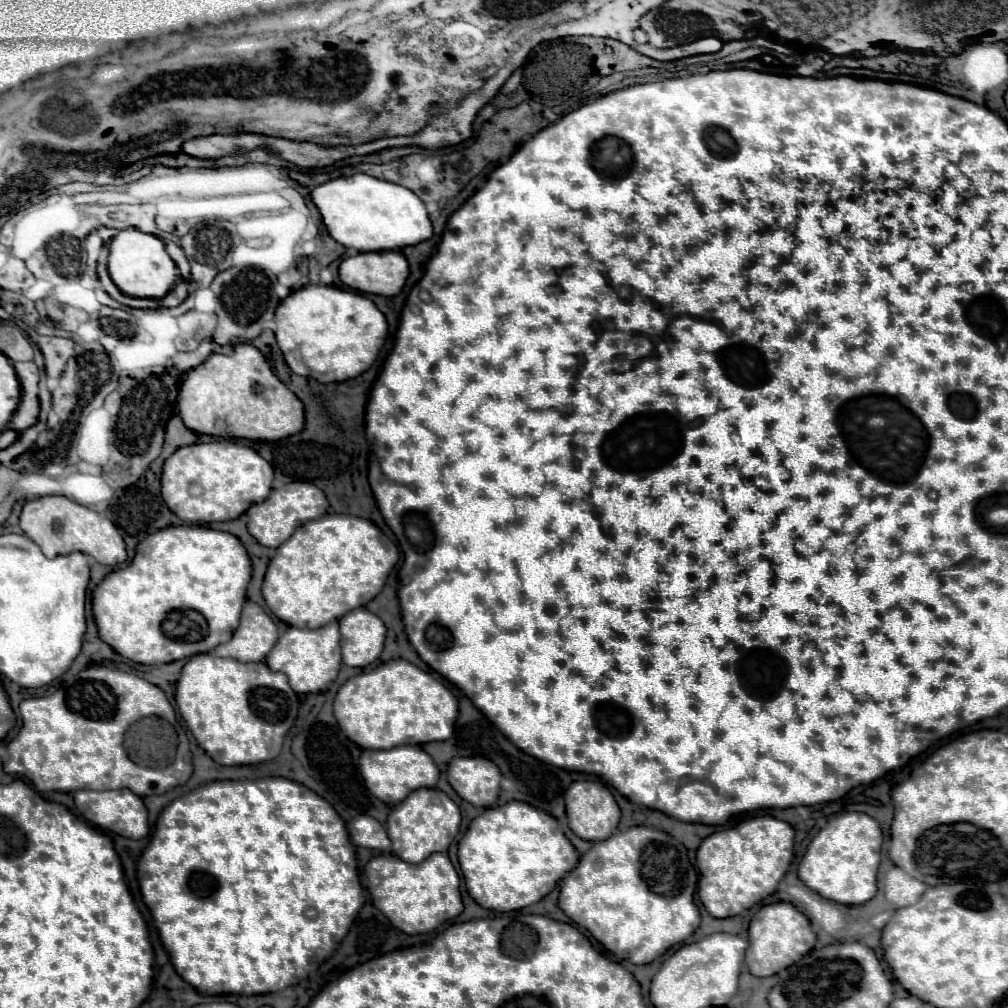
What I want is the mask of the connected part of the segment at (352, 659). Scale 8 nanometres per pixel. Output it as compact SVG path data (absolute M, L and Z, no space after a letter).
M357 608L339 620L341 654L347 666L367 666L375 662L385 644L387 628L383 620L367 608Z

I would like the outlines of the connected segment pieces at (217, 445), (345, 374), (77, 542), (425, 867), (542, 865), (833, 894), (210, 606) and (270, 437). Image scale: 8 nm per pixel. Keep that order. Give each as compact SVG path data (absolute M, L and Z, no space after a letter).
M233 440L183 446L163 464L161 494L167 506L183 522L223 522L239 518L255 502L263 502L271 492L273 468L253 448Z
M309 284L305 288L299 288L291 292L285 300L281 300L279 308L275 310L275 338L279 344L279 350L283 352L283 358L287 366L299 374L299 376L313 376L317 382L343 382L347 378L357 378L363 372L367 372L383 342L387 336L387 320L383 312L365 296L349 290L341 290L335 286L323 286L323 284Z
M43 496L37 500L29 500L23 506L19 518L21 530L43 550L47 558L55 558L61 554L71 554L75 550L93 556L99 564L117 566L127 560L125 542L117 530L117 526L101 516L99 512L73 502L67 496Z
M381 854L381 856L375 856L367 862L364 875L367 876L366 888L373 898L373 904L389 918L389 922L395 928L399 928L405 934L433 932L437 926L441 926L443 922L447 922L451 918L457 918L463 912L463 900L461 900L461 892L459 892L461 878L459 878L457 870L453 868L447 854L431 854L421 864L409 864L393 854L385 854L385 856Z
M507 802L479 814L459 840L459 866L473 900L487 910L511 912L545 898L579 862L559 822L527 802Z
M843 812L811 840L799 864L799 878L813 892L839 904L865 904L877 894L877 870L881 862L881 826L863 812Z
M169 526L137 544L133 562L103 578L93 590L93 614L99 636L121 656L139 664L167 664L201 652L213 652L239 626L251 560L241 540L229 532L203 526Z
M237 344L233 354L211 354L183 378L177 410L189 430L223 438L273 442L299 434L305 426L303 404L271 372L265 356L251 344Z

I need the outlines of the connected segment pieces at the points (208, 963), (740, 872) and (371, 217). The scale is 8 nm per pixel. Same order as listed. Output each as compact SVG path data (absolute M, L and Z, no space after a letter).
M259 778L259 780L221 780L209 782L191 790L189 794L173 800L159 816L155 834L149 846L143 850L137 864L137 878L143 894L143 902L149 906L155 926L159 928L163 946L167 948L177 974L203 994L267 994L301 982L307 972L315 970L325 958L333 954L339 942L347 936L351 922L363 906L363 890L357 876L355 846L349 840L345 822L335 808L317 796L307 786L287 778Z
M773 816L749 818L741 824L737 824L735 828L721 830L721 832L707 836L697 850L697 866L701 872L699 898L705 906L705 910L713 918L729 918L729 916L737 916L741 910L747 910L753 904L761 902L763 898L771 896L777 890L779 880L785 876L785 872L793 860L793 838L795 838L795 832L793 832L791 824L777 820Z
M353 174L329 180L311 192L323 222L339 244L359 252L401 250L433 236L433 226L425 204L409 188L373 178L369 174Z

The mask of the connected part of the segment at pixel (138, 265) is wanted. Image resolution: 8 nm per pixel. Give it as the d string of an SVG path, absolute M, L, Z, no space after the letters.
M127 228L121 230L109 246L109 276L127 296L159 300L173 288L177 280L177 266L165 252L165 244L161 238L145 234L137 228Z

